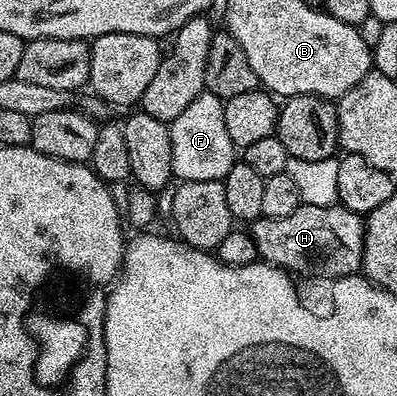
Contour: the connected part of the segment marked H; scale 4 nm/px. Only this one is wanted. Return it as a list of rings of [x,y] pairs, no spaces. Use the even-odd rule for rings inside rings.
[[[340,203],[327,207],[301,204],[291,215],[283,215],[283,219],[261,217],[252,222],[251,232],[257,256],[264,264],[284,269],[298,278],[326,277],[326,282],[332,283],[362,272],[365,222],[362,214]]]

